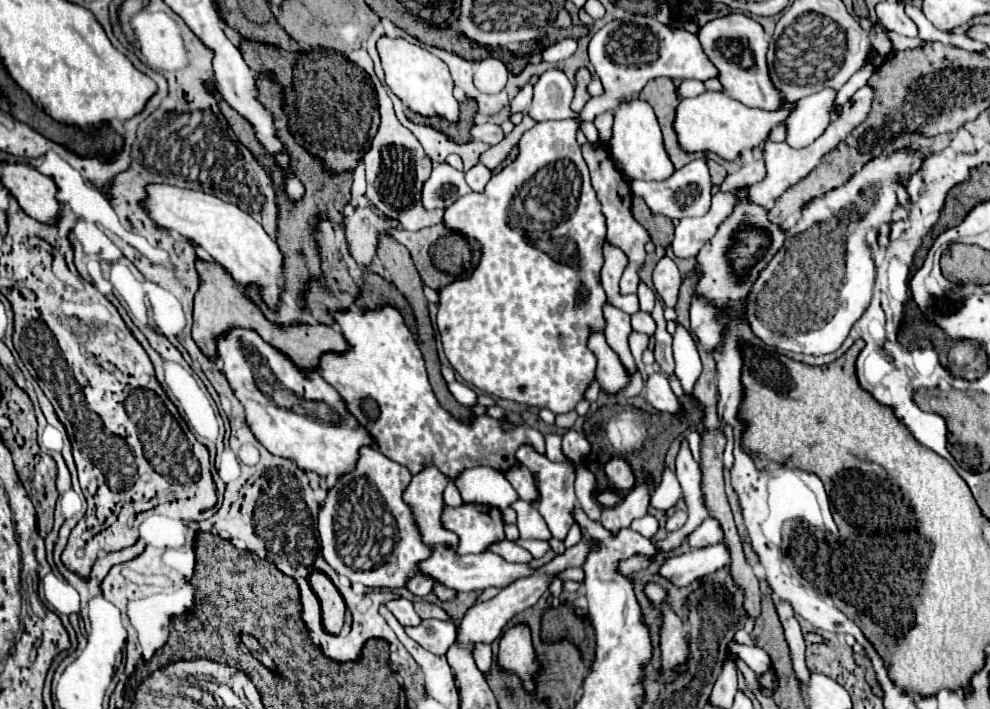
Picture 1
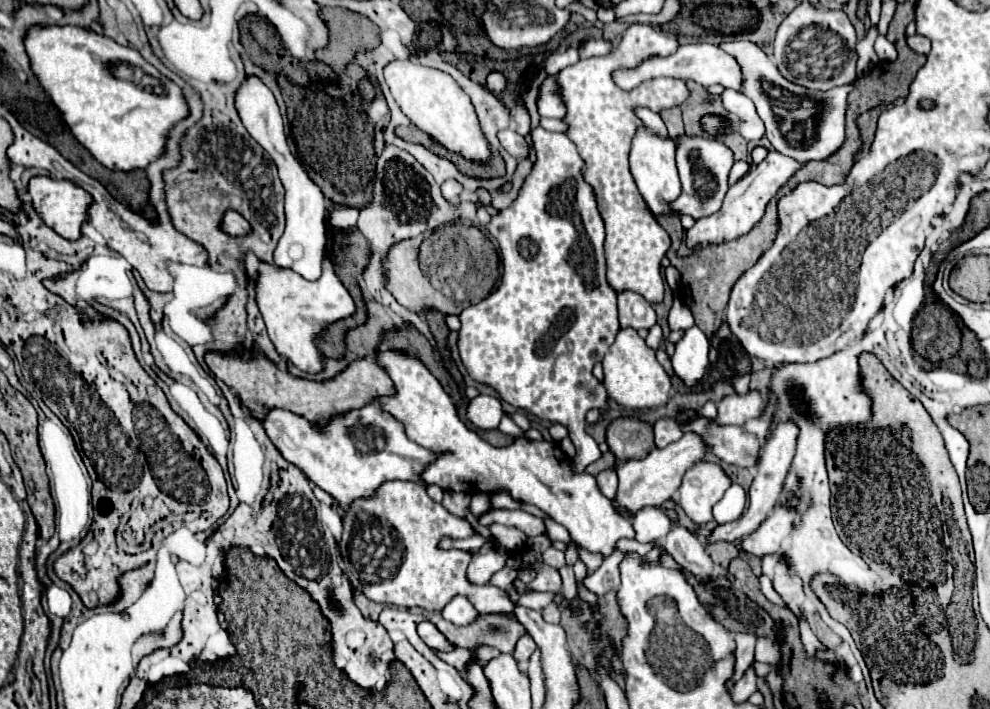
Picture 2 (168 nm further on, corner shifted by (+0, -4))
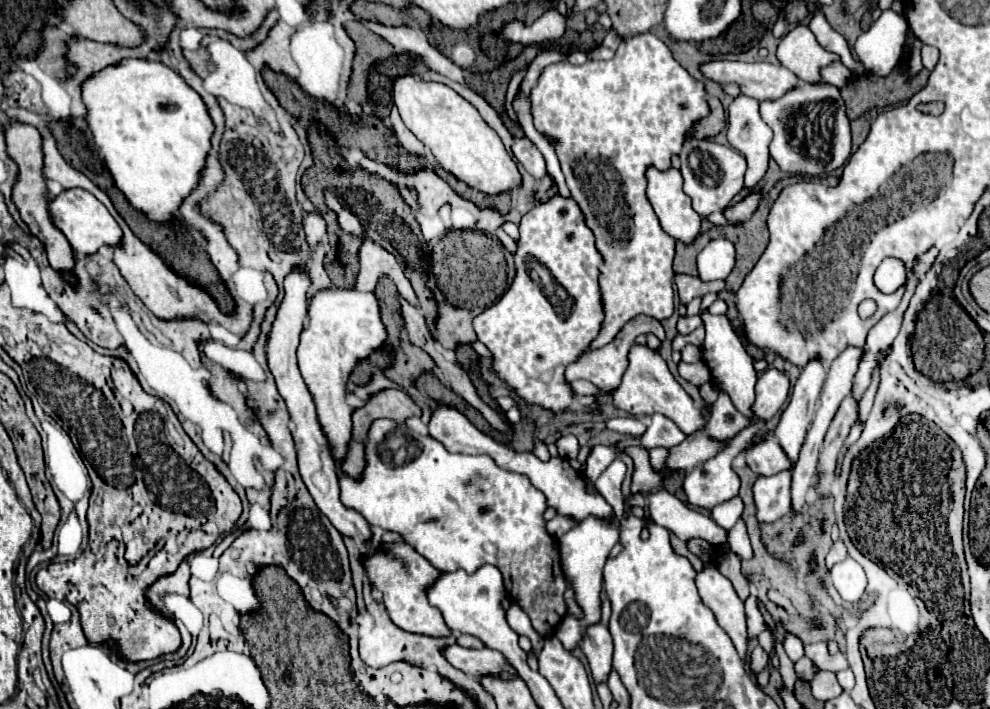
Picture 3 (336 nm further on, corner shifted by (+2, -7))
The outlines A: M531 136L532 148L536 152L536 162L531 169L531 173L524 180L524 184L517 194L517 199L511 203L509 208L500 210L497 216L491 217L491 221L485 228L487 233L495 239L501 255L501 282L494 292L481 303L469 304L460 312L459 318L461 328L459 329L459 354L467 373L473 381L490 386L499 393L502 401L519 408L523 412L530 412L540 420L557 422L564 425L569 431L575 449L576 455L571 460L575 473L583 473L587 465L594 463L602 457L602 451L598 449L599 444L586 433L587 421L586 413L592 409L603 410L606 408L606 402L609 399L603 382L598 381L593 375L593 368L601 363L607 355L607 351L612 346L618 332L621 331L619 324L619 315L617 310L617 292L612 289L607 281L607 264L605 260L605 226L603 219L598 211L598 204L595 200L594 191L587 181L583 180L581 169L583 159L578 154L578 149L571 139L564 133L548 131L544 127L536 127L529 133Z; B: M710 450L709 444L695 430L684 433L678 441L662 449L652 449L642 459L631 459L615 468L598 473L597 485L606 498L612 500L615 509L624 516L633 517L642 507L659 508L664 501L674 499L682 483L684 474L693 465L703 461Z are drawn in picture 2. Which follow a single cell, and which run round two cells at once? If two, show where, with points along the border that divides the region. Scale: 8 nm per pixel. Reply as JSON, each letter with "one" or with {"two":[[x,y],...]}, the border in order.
{"A":"one","B":{"two":[[616,467],[618,482],[616,496],[612,500]]}}

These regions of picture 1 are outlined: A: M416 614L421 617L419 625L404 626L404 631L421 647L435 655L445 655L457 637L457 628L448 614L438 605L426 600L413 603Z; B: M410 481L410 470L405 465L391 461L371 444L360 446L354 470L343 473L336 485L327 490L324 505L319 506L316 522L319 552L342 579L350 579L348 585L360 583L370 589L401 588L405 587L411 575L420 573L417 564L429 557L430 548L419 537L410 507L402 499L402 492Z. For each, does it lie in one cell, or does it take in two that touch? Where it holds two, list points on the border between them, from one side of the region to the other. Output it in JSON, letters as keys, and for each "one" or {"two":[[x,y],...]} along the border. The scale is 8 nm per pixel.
{"A":{"two":[[448,619],[433,617],[421,620]]},"B":"one"}

